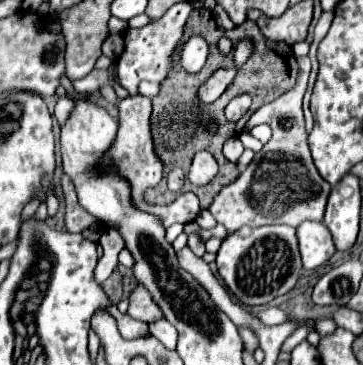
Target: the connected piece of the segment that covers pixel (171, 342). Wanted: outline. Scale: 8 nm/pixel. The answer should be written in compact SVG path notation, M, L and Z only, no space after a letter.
M160 320L160 322L150 324L150 332L152 332L166 348L176 348L178 332L176 332L176 328L174 328L168 320Z

